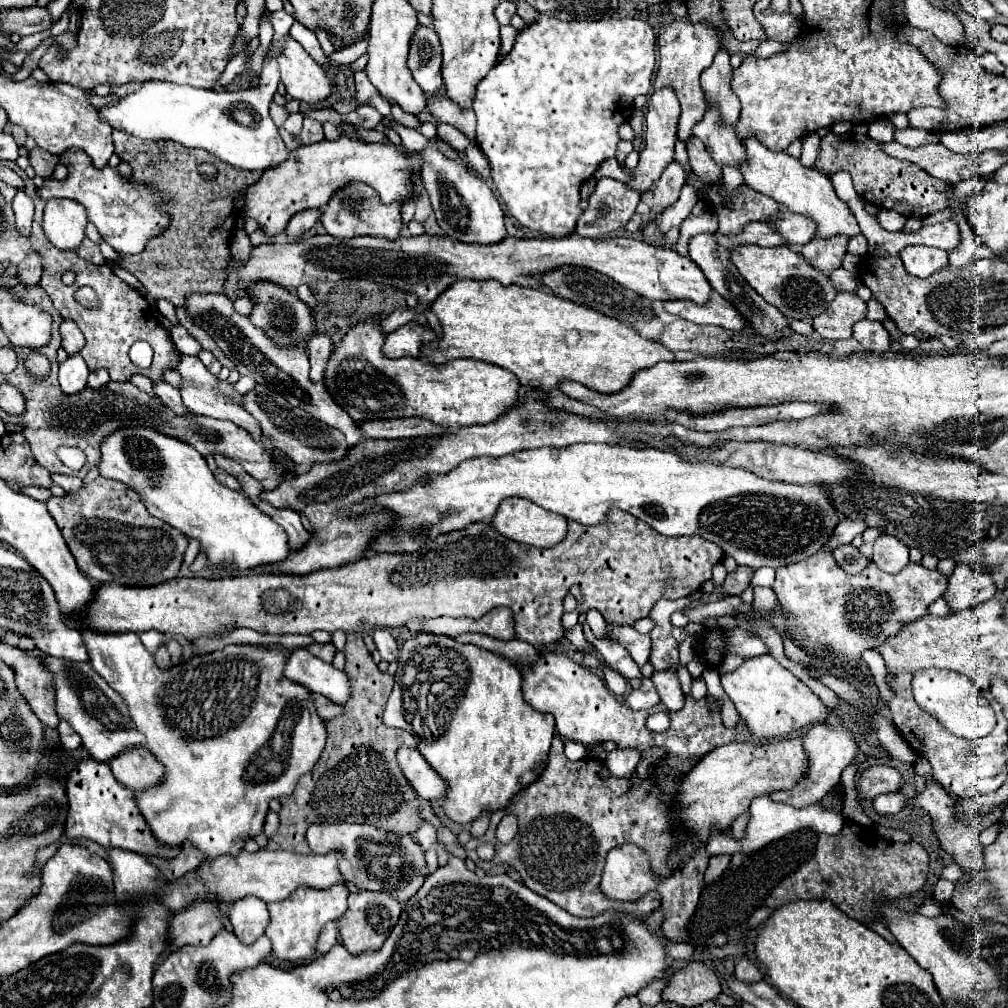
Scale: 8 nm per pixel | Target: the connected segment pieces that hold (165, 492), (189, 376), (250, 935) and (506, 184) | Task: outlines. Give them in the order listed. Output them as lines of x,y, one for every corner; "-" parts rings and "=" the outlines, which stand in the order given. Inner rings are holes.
122,426
102,438
100,474
132,486
148,512
186,536
198,538
210,560
210,574
224,562
232,562
238,572
260,564
280,562
288,556
288,536
282,526
250,504
240,492
214,480
204,456
190,444
160,434
148,426
=
180,354
182,360
180,360
180,366
176,368
182,376
184,376
184,388
180,390
182,394
182,402
184,406
194,412
194,414
200,414
200,416
210,416
210,418
220,418
220,420
230,420
234,422
236,426
244,426
244,430
248,430
250,434
256,434
256,438
260,438
264,442
264,446
268,446
268,450
272,450
272,454
276,454
276,458
280,460
288,460
284,454
280,454
280,450
276,450
266,438
262,438
260,434
260,426
256,426
256,420
246,412
242,410
240,402
242,402
242,396
232,388
232,384
228,384
228,380
220,380
216,378
214,374
210,374
206,370
206,366
200,362
200,358
196,356
184,356
=
254,896
240,898
228,910
228,918
234,926
234,934
242,944
252,944
258,936
264,934
268,926
268,910
266,904
=
540,16
538,22
526,26
522,32
518,32
510,54
504,56
504,60
498,62
488,72
488,76
476,86
476,96
474,96
474,104
472,104
476,118
478,118
476,144
480,146
480,150
484,152
484,156
488,158
488,162
492,166
492,180
500,192
502,202
506,204
508,214
512,218
516,218
522,226
526,226
528,230
540,232
544,236
550,236
550,238
564,238
564,236
574,234
576,220
582,214
582,208
580,208
582,184
594,174
594,170
604,160
614,156
616,144
620,140
618,126
630,118
634,98
640,94
650,94
654,90
652,88
652,72
654,72
654,64
656,64
654,48
656,48
656,36
654,36
652,26
638,18
618,18
618,20
610,18
610,20
596,20
596,22
562,22
558,18

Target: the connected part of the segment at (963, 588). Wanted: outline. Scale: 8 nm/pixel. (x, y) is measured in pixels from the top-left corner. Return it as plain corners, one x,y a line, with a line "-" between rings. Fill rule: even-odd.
958,564
950,576
944,600
950,604
952,612
960,612
990,600
996,590
990,570
982,572
972,564

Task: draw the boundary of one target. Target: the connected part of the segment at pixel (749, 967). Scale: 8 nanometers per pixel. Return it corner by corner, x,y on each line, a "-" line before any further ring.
742,956
736,964
736,980
752,984
752,982
762,980
762,972
758,970
758,966
754,962
750,962
746,956

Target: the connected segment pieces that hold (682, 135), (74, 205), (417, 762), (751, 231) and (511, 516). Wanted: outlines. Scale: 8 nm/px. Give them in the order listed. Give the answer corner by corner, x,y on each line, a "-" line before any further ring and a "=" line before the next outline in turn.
676,20
670,24
664,24
658,32
658,52
660,52
660,66
656,74
654,88
664,88
664,86
674,86
674,92
680,100
682,114
678,122
678,138
686,140
692,134
692,126
700,122
706,110
706,98
700,86
700,74
712,64
714,54
720,50
722,42
722,32
710,26
708,20
700,20
692,24
692,20
=
48,200
42,218
42,230
52,246
76,250
84,240
86,210
74,200
=
400,748
398,750
398,762
406,774
406,778
412,782
416,792
424,800
440,800
448,792
448,782
432,770
432,766
426,762
426,758
418,750
=
766,222
748,224
742,230
742,234
738,234
736,238
724,238
722,234
716,234
716,236
718,236
718,242
726,248
734,248
740,244
758,244
758,246
782,246
782,244
786,244
786,240
780,238
780,232
=
506,498
498,506
498,512
494,514
492,524
496,524
496,530
500,530
500,534
504,534
508,538
512,538
516,542
540,546
540,548
556,546
568,534
568,520
564,516
554,514
542,506
536,506
534,502
528,502
526,498

